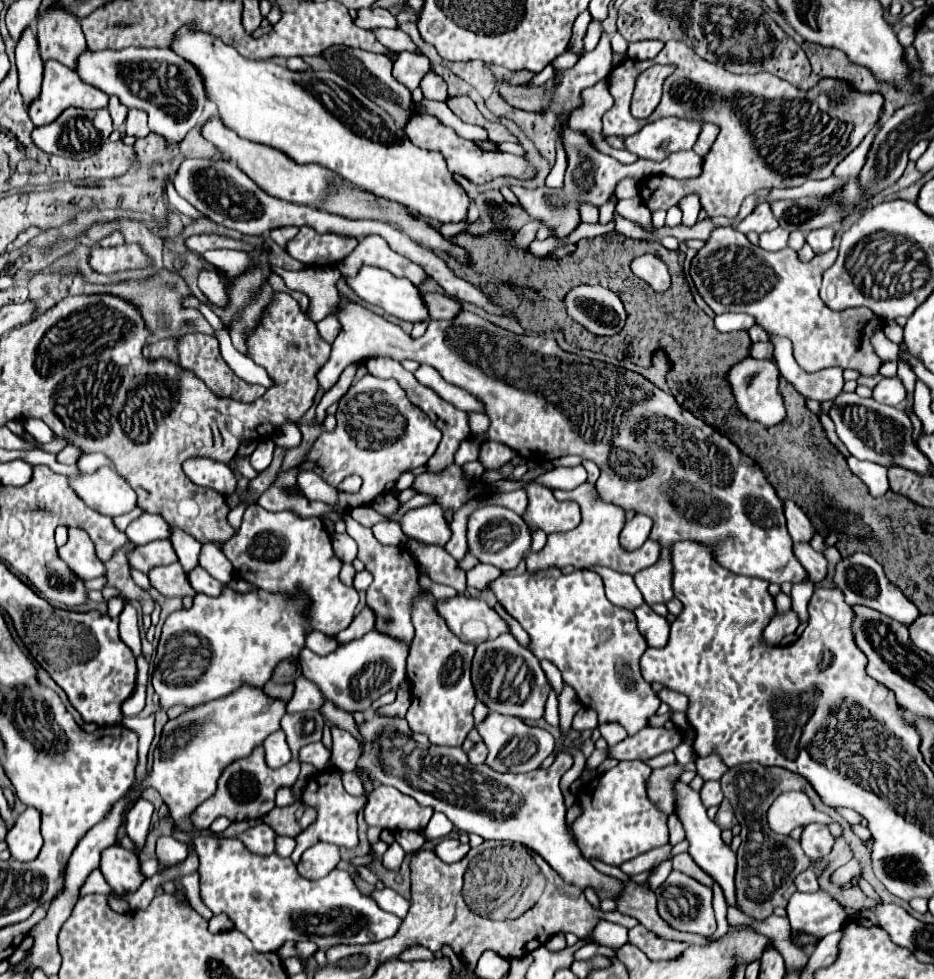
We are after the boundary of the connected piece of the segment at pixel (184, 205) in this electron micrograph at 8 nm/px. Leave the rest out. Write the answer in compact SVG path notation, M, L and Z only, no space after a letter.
M168 182L166 192L168 192L168 202L170 202L170 206L172 206L174 210L178 210L178 212L182 212L182 214L186 214L186 216L190 216L190 218L194 218L194 220L198 220L198 218L206 218L204 214L200 214L198 210L194 210L184 198L178 196L178 192L174 190L172 182Z

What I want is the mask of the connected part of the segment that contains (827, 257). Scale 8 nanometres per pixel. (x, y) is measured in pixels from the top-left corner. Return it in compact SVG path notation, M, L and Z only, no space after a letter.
M716 226L706 244L692 258L690 276L698 294L714 314L746 312L754 316L756 324L770 336L786 336L792 342L798 366L806 372L838 366L874 378L882 360L874 354L870 336L882 326L882 320L868 308L846 308L838 312L822 302L818 296L822 272L834 262L836 248L814 256L810 262L802 262L790 248L768 252L750 244L750 240L732 226Z

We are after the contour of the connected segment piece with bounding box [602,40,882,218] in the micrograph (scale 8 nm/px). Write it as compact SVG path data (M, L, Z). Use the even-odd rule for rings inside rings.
M676 40L666 42L662 52L654 60L644 60L644 62L636 62L630 58L624 60L620 66L616 66L610 72L608 88L610 88L610 94L614 96L614 106L602 116L604 136L612 136L612 134L630 136L638 132L638 128L642 128L646 122L654 122L664 116L712 122L720 128L712 148L702 158L700 176L686 178L686 180L672 178L672 176L650 176L640 182L640 196L650 212L668 210L672 204L680 202L684 196L696 194L700 198L702 208L708 212L710 218L716 218L716 216L736 218L742 200L760 188L792 188L792 186L804 184L810 178L820 180L820 178L832 176L832 170L838 166L838 162L842 162L846 154L850 154L862 142L862 138L876 126L878 114L882 110L880 94L860 94L842 80L820 80L814 86L814 90L804 92L774 74L760 72L760 74L750 76L750 74L726 72L722 66L702 60L698 54L694 54L694 50L686 48L686 44L678 44ZM652 64L672 64L676 66L676 70L664 80L662 100L660 100L660 106L654 110L654 114L646 120L638 120L630 114L630 94L636 86L636 78Z

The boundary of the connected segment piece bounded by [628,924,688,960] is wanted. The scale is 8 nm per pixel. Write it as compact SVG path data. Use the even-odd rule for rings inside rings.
M642 924L634 926L628 932L628 936L630 936L630 942L638 946L650 960L672 960L676 956L682 956L684 948L688 948L688 944L658 938L654 932L642 928Z

